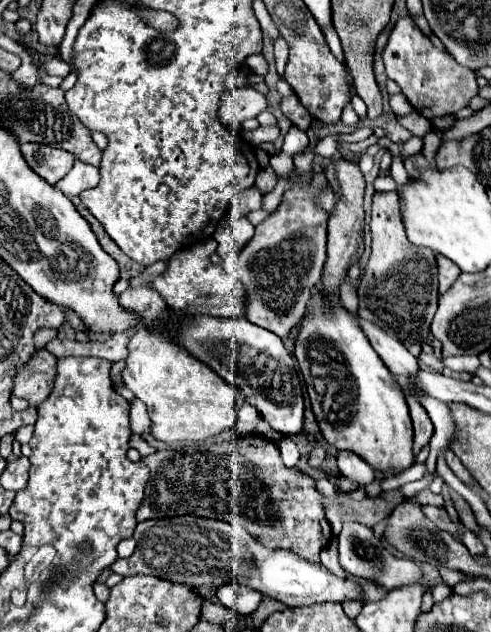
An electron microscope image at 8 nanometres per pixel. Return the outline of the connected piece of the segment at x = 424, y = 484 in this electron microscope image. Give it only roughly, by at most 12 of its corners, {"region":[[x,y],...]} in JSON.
{"region":[[436,473],[403,485],[404,497],[412,497],[429,488]]}

